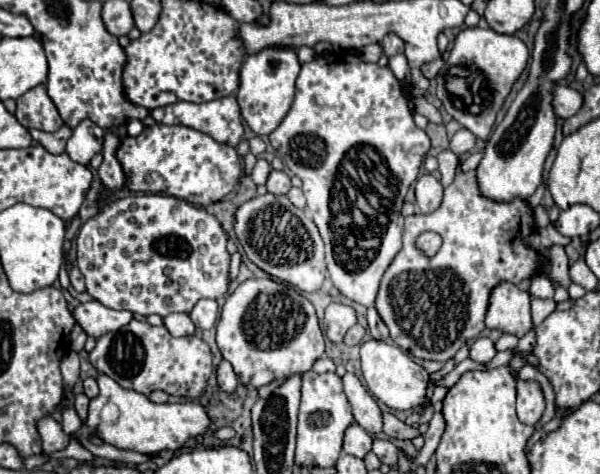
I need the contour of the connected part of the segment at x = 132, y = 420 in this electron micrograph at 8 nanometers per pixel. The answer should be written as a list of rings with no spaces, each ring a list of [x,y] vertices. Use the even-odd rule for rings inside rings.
[[[106,374],[98,376],[100,394],[90,400],[88,418],[84,422],[88,434],[100,438],[104,444],[112,444],[122,450],[136,450],[140,454],[158,454],[162,450],[178,450],[190,436],[200,436],[208,430],[210,418],[198,402],[182,402],[182,404],[154,404],[144,394],[134,390],[126,390],[118,386]],[[112,404],[118,410],[118,418],[108,422],[104,408]]]

